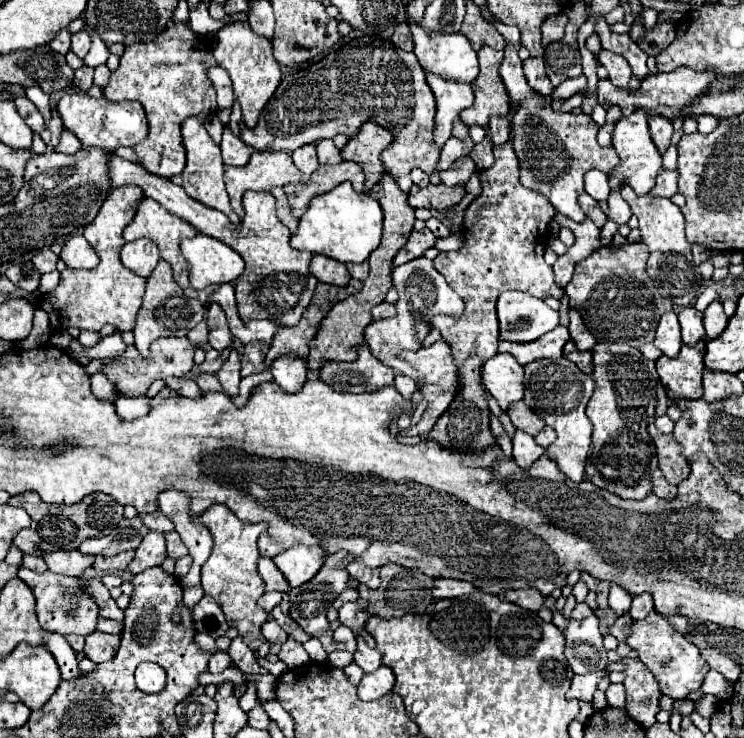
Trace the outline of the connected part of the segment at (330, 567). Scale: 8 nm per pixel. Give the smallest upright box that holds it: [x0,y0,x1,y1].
[289,552,349,652]

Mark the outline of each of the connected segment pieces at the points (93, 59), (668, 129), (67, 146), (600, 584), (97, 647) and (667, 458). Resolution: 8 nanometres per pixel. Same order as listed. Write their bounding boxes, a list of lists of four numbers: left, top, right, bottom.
[[85,26,109,68],[649,116,673,154],[55,130,81,154],[581,572,609,608],[83,630,121,664],[649,424,687,484]]

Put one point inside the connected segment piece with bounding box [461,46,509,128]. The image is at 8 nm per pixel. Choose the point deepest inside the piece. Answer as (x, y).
(491, 99)

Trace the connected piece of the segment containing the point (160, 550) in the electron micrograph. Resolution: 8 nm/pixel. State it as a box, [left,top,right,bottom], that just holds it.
[127,530,167,574]

